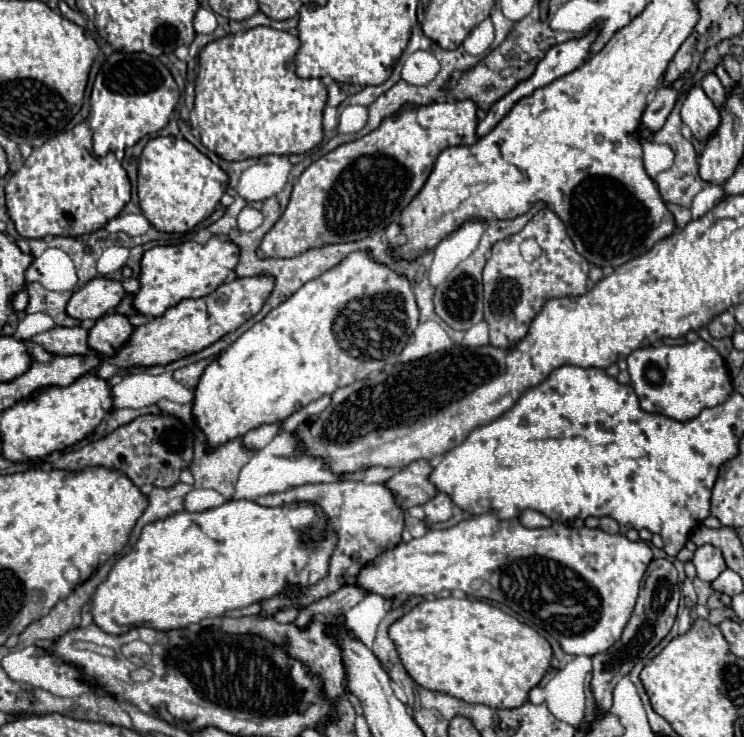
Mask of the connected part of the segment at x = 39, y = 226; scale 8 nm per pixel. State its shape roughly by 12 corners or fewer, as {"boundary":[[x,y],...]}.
{"boundary":[[87,122],[35,148],[5,186],[23,238],[81,236],[129,202]]}

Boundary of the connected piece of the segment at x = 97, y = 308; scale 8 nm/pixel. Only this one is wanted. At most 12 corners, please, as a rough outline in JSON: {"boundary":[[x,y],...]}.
{"boundary":[[97,276],[71,296],[67,314],[97,320],[127,292]]}

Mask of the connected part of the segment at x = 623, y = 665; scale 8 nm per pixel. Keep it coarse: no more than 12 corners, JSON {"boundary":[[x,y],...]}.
{"boundary":[[651,560],[637,606],[591,658],[591,692],[609,712],[615,684],[671,630],[677,568]]}

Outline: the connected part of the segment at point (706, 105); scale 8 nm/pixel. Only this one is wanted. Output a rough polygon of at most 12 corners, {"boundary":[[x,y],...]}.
{"boundary":[[699,84],[687,90],[681,118],[699,142],[721,122]]}

